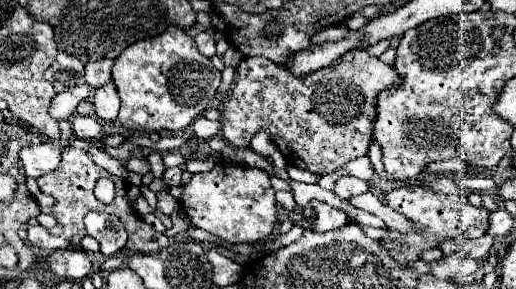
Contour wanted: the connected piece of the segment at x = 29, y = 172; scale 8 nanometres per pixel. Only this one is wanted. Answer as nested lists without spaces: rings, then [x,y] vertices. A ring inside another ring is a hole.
[[[42,142],[38,146],[26,146],[20,150],[20,160],[24,164],[26,176],[40,178],[60,164],[60,148],[52,142]]]

